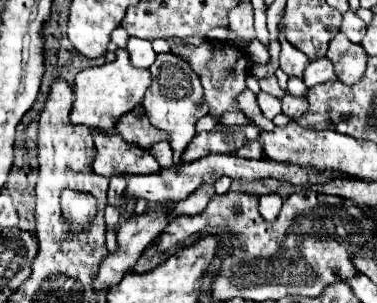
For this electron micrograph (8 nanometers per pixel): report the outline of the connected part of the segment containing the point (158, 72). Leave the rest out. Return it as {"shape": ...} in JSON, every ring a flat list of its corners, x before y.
{"shape":[[159,53,155,63,149,67,149,71,153,75,153,83,149,85,149,89,145,93,143,109,145,109,151,125,171,133,169,141,171,141,173,151,185,149,195,135,197,119,207,115,207,111,209,111,203,101,203,87,199,83,199,77,195,77,191,67,183,59,175,57,173,53]]}

